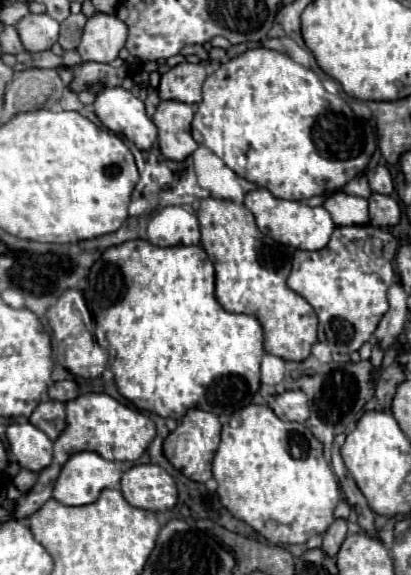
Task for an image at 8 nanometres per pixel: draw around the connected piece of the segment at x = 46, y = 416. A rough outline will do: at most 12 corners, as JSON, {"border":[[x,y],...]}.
{"border":[[41,402],[29,422],[55,440],[65,428],[65,404]]}

